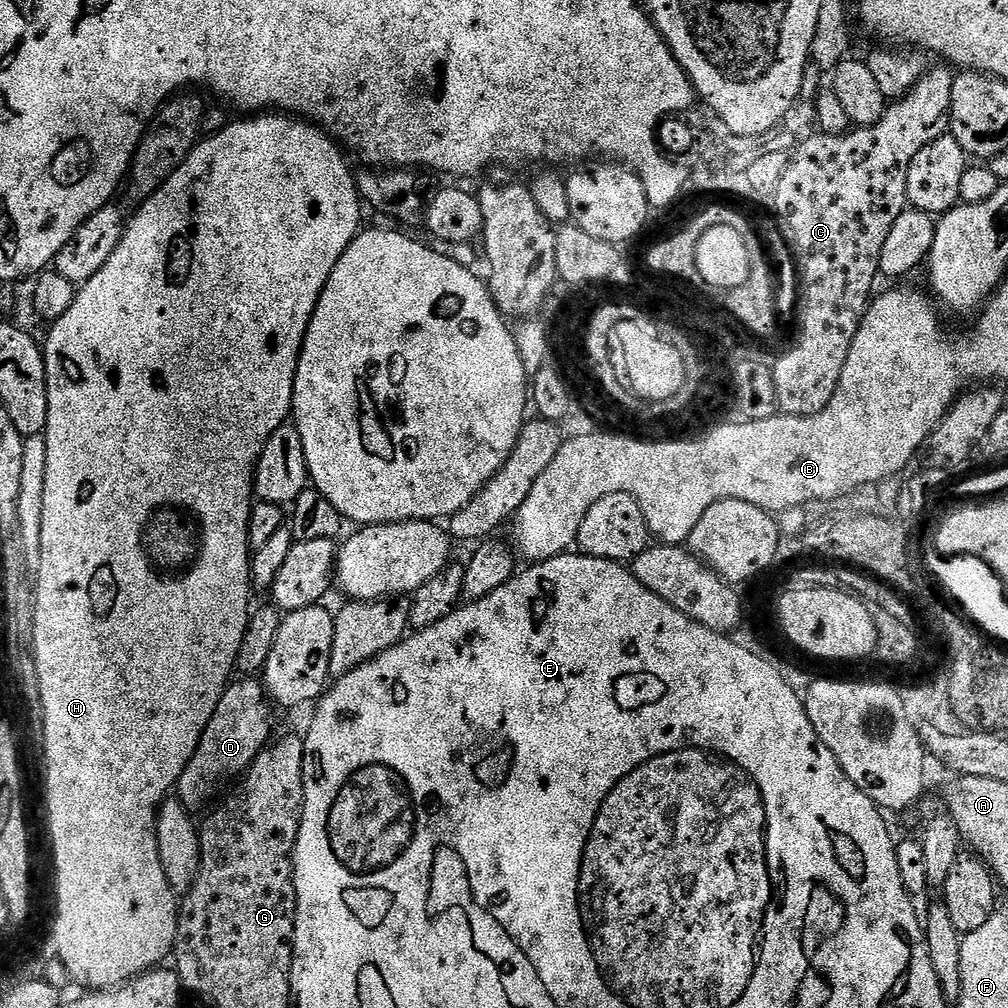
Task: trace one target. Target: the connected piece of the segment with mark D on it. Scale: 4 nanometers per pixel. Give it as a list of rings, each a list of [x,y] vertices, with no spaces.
[[[240,678],[225,688],[180,779],[178,799],[185,808],[195,810],[202,807],[219,790],[220,784],[226,783],[231,776],[239,777],[247,772],[256,761],[256,755],[264,751],[272,732],[267,703],[266,689],[259,679]]]

